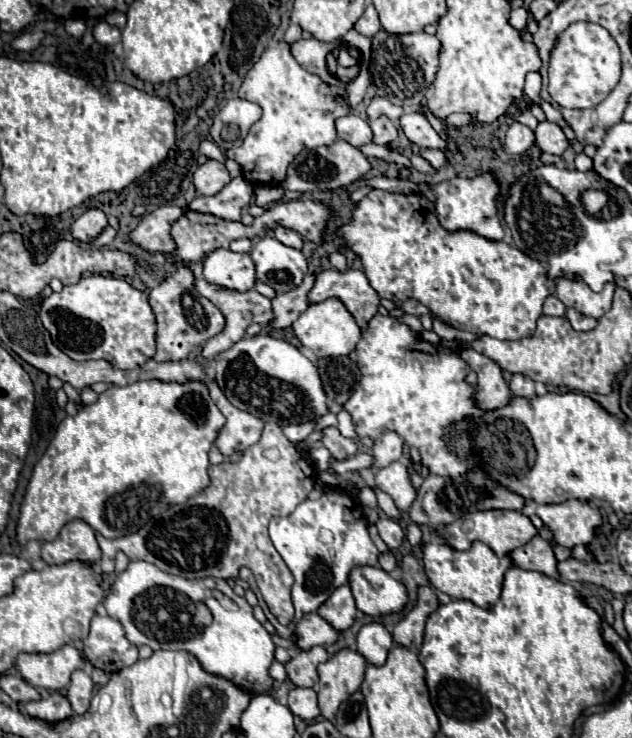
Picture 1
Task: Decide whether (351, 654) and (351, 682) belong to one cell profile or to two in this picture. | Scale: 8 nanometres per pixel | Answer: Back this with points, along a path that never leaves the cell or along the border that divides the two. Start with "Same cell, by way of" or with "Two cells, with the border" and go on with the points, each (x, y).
Same cell, by way of (349, 668)

